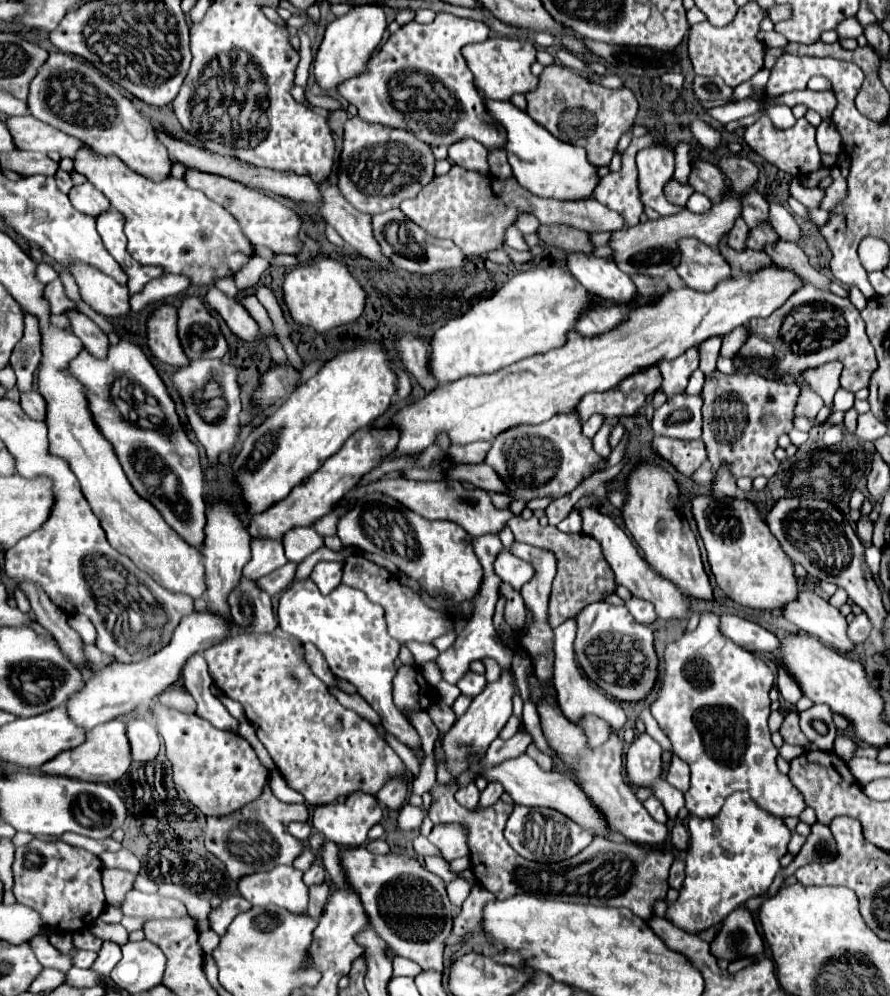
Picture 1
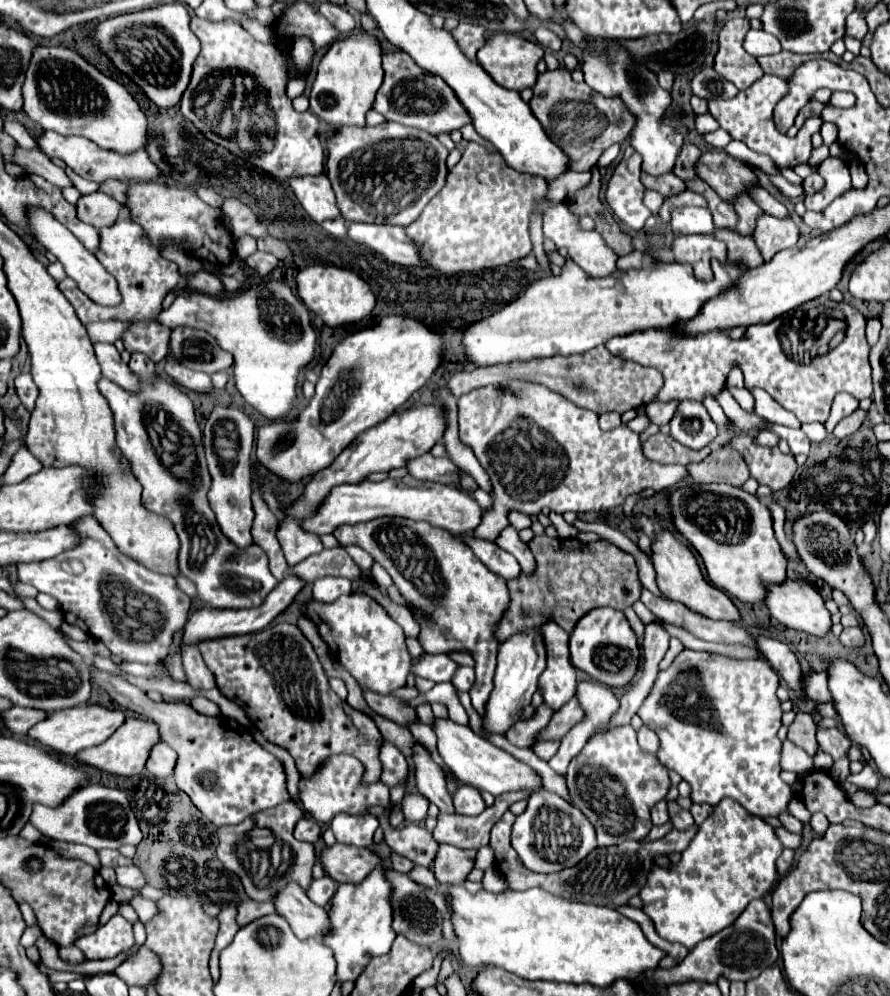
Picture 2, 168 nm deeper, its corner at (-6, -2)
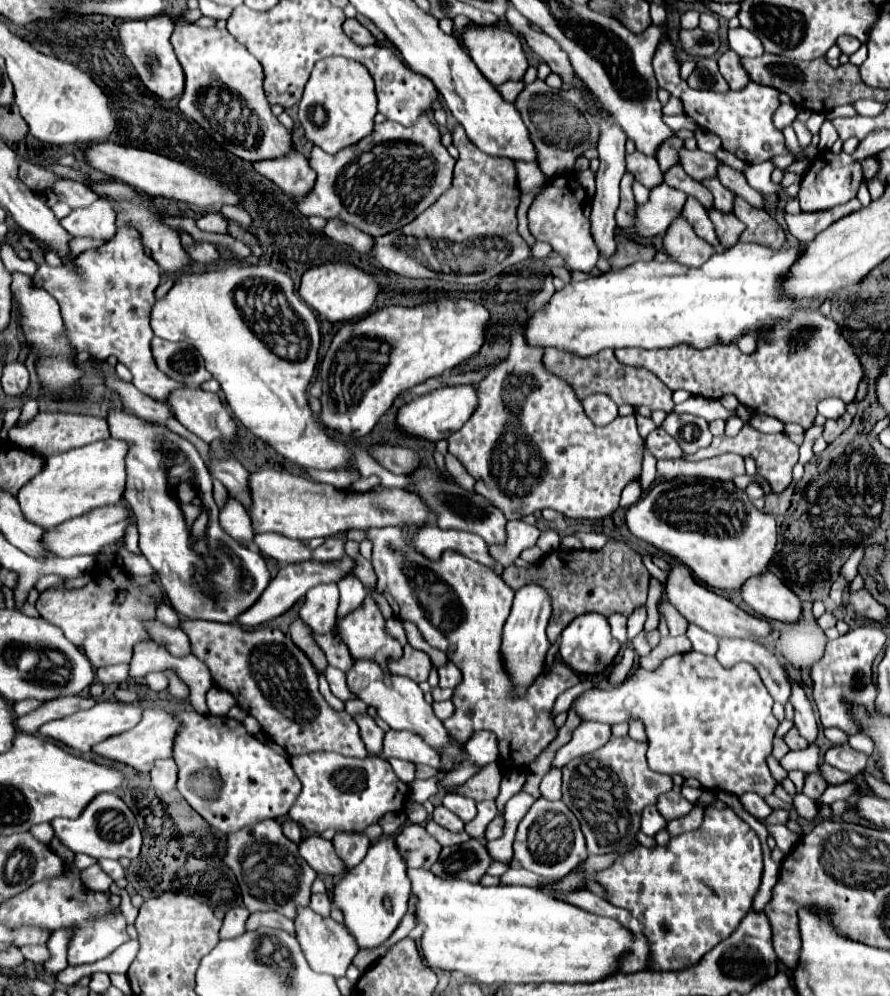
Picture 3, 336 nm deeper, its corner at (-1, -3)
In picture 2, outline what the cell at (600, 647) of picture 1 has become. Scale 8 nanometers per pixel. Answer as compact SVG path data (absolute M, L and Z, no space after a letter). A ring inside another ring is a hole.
M596 608L582 616L570 634L570 660L578 670L606 686L626 686L638 670L640 650L624 612L614 608Z

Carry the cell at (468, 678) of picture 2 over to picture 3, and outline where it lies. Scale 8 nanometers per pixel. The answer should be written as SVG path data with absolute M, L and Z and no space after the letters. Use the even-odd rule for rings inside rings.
M447 663L445 667L439 669L439 685L441 687L449 687L449 689L455 689L463 679L463 673L457 665L453 663Z

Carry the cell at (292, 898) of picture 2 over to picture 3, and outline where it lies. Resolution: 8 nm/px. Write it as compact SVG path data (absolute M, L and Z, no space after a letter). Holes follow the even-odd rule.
M299 907L297 915L295 915L295 937L301 945L301 951L305 953L307 963L311 965L313 971L319 973L329 973L335 979L343 977L347 971L347 965L353 961L355 957L355 939L351 937L351 933L347 933L347 927L333 921L331 917L323 917L317 915L315 911L311 911L309 907Z

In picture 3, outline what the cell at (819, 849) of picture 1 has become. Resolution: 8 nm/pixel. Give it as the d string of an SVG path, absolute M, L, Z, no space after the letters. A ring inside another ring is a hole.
M799 793L797 797L795 797L795 811L797 811L797 815L799 817L803 817L803 819L815 819L817 817L817 811L815 811L815 801L813 799L809 799L809 797L805 797L803 793Z

